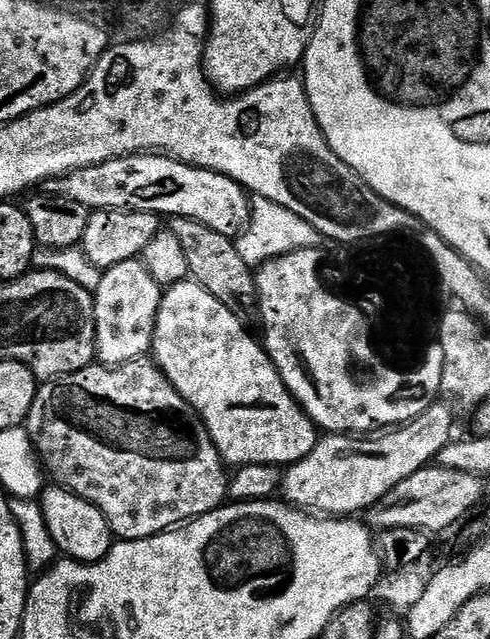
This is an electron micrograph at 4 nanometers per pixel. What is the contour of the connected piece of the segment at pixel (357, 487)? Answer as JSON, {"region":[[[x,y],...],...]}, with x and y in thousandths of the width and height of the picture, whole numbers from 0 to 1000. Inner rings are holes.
{"region":[[[894,626],[845,660],[796,671],[780,678],[780,685],[747,689],[700,679],[657,684],[624,717],[580,737],[571,765],[580,784],[649,808],[729,808],[755,798],[806,757],[822,757],[831,745],[867,734],[914,692],[927,690],[922,638],[914,628]]]}

